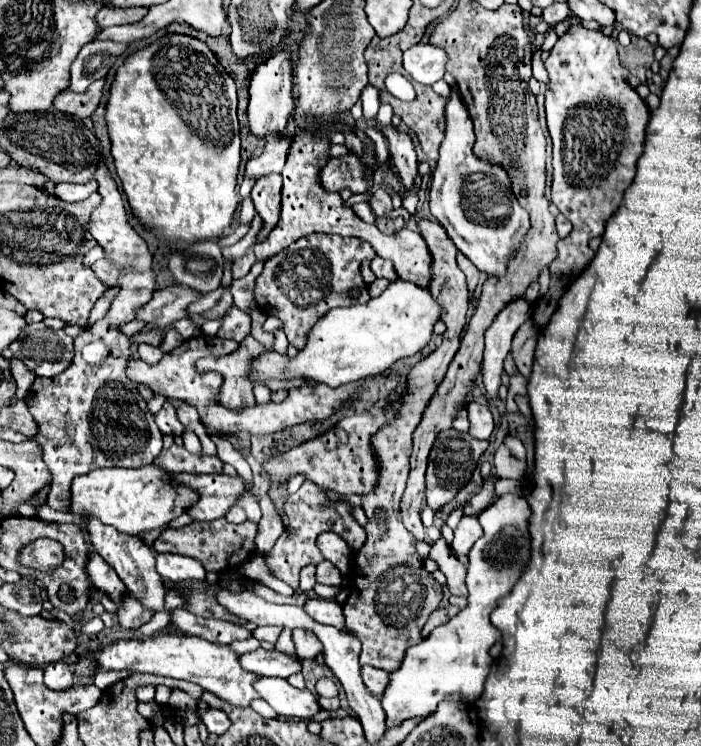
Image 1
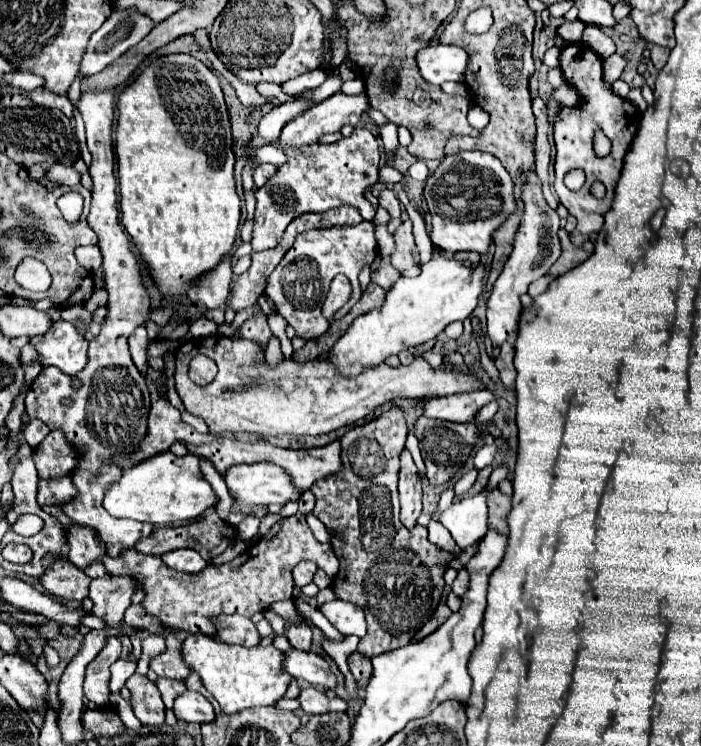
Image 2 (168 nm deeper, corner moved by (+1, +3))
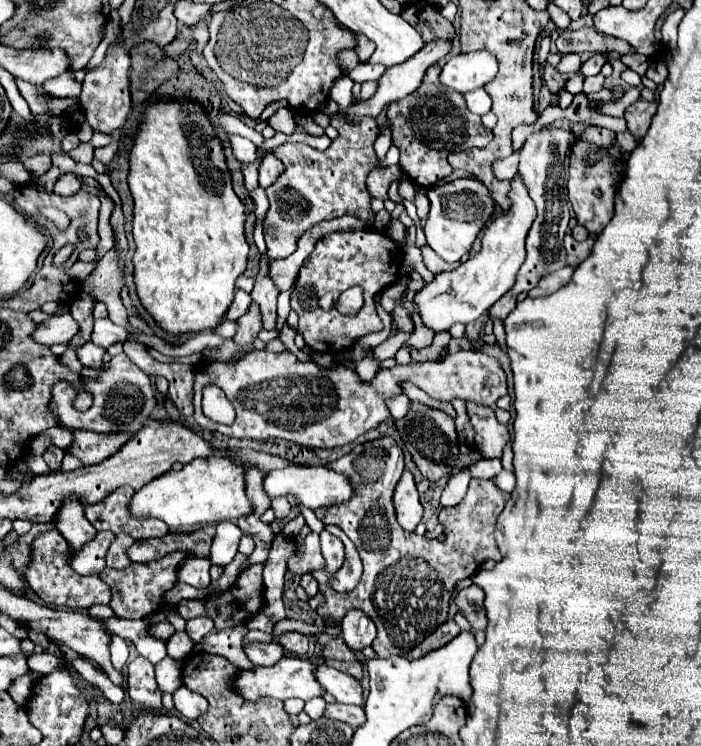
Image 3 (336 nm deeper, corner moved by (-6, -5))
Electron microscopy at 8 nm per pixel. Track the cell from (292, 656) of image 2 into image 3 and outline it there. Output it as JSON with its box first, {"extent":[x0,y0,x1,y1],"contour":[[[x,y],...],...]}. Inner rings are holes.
{"extent":[317,663,365,705],"contour":[[[321,663],[317,667],[317,679],[327,689],[327,693],[335,697],[335,701],[351,703],[351,705],[365,705],[361,683],[353,679],[351,675]]]}

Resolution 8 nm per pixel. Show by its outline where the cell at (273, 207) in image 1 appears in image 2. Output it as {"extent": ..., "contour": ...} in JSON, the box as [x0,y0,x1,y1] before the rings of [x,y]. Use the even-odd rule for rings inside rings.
{"extent":[254,165,276,189],"contour":[[[258,165],[256,167],[256,171],[254,171],[254,185],[256,185],[256,189],[260,189],[270,177],[274,177],[276,175],[276,167],[274,165]]]}

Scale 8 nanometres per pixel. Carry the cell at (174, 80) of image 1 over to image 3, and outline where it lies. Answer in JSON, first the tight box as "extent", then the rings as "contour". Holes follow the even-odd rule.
{"extent":[129,99,249,335],"contour":[[[165,99],[165,101],[157,101],[153,105],[147,107],[143,123],[137,131],[135,137],[135,145],[131,149],[129,155],[129,163],[131,163],[131,173],[129,173],[129,189],[133,193],[135,199],[135,217],[133,217],[133,237],[135,237],[135,255],[133,255],[133,265],[135,265],[135,289],[137,289],[137,297],[141,301],[141,305],[147,309],[147,313],[153,317],[155,325],[161,327],[163,331],[171,333],[171,335],[197,335],[203,331],[213,331],[219,321],[223,319],[223,315],[227,313],[229,305],[233,303],[235,297],[235,281],[243,275],[245,265],[247,265],[247,253],[249,253],[249,245],[245,243],[245,207],[239,201],[239,197],[233,193],[231,187],[231,175],[229,169],[225,165],[225,155],[223,155],[223,147],[221,141],[217,139],[211,121],[207,119],[205,111],[199,105],[193,105],[193,101],[189,99]]]}

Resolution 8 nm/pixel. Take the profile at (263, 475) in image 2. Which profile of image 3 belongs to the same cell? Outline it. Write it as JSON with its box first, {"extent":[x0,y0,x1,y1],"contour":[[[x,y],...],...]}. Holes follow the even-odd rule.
{"extent":[263,465,355,509],"contour":[[[289,465],[285,469],[271,471],[265,477],[263,485],[265,485],[265,491],[267,491],[269,497],[285,497],[287,493],[291,493],[299,499],[301,505],[305,505],[309,509],[337,505],[337,503],[349,501],[355,495],[355,489],[353,489],[347,475],[337,473],[337,471],[333,471],[329,467],[323,467],[323,465]]]}

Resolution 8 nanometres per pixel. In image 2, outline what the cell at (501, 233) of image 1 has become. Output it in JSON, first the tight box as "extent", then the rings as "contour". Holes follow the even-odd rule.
{"extent":[424,151,516,255],"contour":[[[458,151],[446,155],[428,177],[424,197],[432,215],[430,239],[446,253],[476,251],[486,255],[494,231],[516,211],[514,181],[498,157],[482,151]]]}

